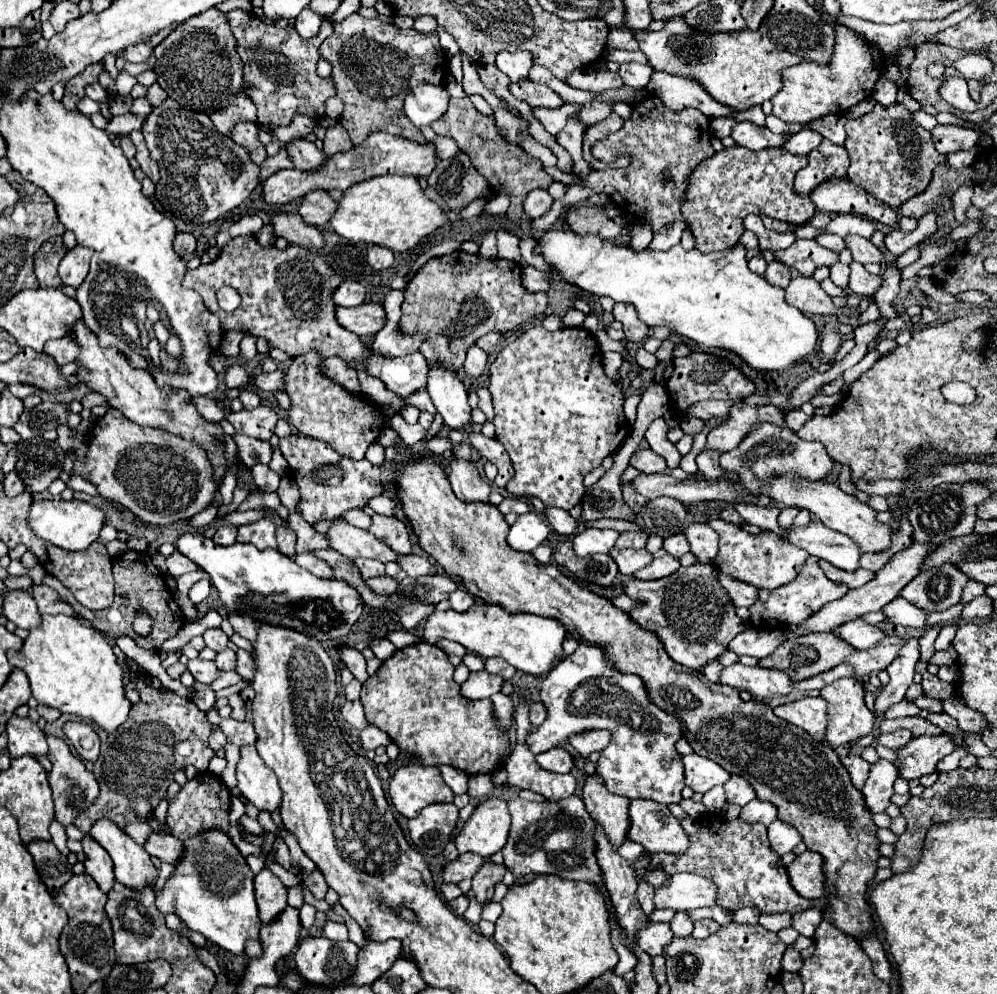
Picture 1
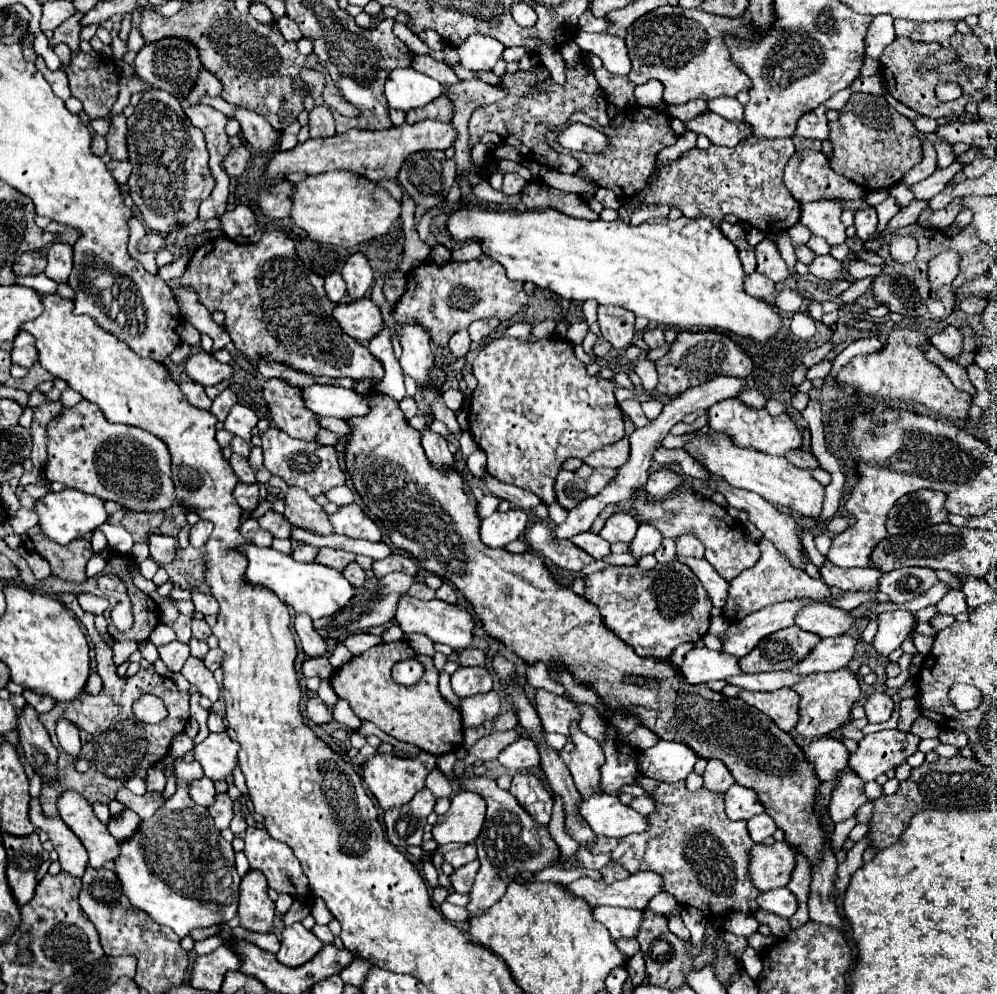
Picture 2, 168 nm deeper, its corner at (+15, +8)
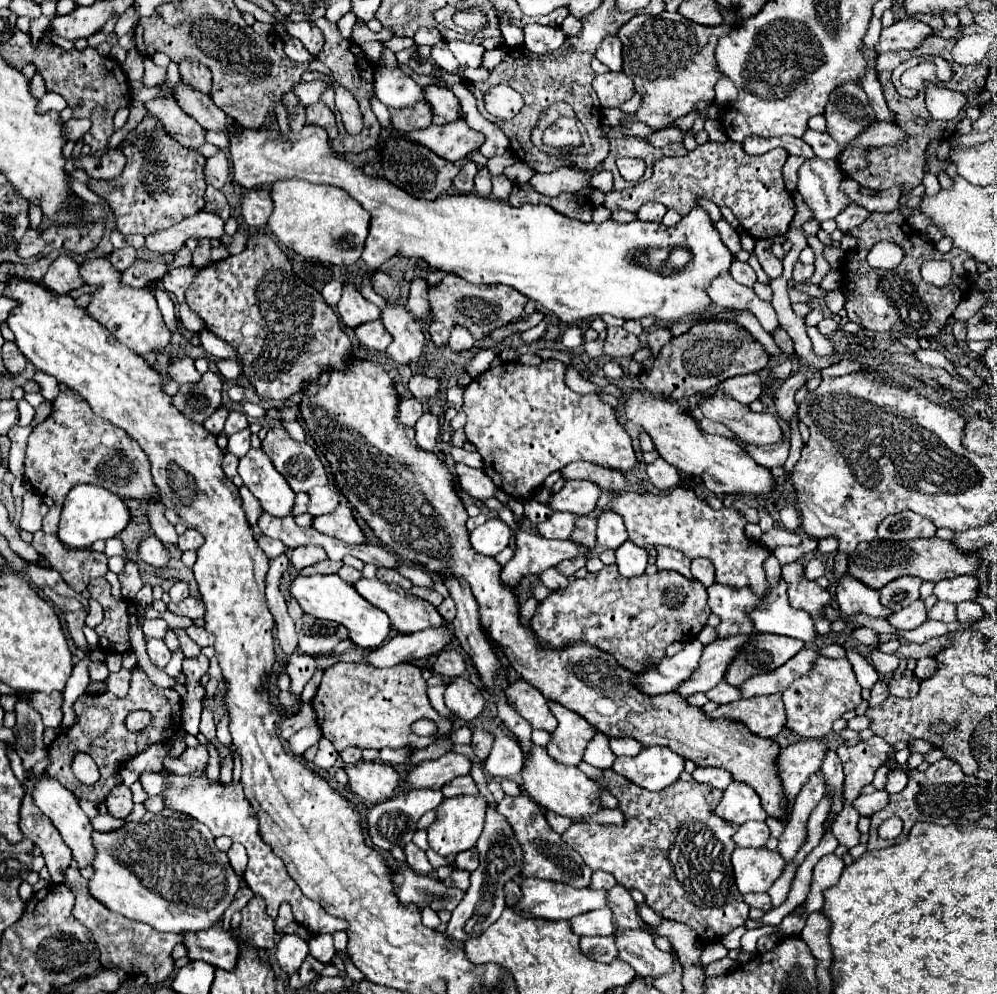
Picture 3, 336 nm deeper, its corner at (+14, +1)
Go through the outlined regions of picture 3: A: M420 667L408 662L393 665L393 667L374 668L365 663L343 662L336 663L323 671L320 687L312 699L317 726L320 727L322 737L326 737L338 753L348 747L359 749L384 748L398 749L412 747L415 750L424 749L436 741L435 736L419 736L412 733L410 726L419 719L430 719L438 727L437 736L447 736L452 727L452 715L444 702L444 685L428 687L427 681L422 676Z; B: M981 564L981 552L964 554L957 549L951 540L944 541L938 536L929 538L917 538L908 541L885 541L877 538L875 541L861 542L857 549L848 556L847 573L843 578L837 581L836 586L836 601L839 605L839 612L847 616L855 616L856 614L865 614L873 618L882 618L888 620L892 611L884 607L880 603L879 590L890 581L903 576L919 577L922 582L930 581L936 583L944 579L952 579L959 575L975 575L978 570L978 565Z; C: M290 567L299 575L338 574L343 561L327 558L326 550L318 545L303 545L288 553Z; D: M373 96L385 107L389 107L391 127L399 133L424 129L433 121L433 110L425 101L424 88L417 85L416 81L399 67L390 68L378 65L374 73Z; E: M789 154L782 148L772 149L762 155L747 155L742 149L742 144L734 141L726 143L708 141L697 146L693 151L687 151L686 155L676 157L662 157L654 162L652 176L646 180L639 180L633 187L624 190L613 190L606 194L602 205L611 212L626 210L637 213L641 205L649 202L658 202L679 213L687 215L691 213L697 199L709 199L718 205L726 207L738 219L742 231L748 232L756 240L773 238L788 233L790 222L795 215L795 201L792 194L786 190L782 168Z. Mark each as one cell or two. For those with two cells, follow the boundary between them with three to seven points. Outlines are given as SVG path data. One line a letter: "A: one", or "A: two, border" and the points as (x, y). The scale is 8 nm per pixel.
A: two, border (427, 686), (426, 693), (429, 704), (451, 722)
B: two, border (847, 571), (857, 580), (878, 590)
C: two, border (326, 559), (308, 565), (297, 572)
D: two, border (424, 100), (411, 106), (389, 108)
E: one

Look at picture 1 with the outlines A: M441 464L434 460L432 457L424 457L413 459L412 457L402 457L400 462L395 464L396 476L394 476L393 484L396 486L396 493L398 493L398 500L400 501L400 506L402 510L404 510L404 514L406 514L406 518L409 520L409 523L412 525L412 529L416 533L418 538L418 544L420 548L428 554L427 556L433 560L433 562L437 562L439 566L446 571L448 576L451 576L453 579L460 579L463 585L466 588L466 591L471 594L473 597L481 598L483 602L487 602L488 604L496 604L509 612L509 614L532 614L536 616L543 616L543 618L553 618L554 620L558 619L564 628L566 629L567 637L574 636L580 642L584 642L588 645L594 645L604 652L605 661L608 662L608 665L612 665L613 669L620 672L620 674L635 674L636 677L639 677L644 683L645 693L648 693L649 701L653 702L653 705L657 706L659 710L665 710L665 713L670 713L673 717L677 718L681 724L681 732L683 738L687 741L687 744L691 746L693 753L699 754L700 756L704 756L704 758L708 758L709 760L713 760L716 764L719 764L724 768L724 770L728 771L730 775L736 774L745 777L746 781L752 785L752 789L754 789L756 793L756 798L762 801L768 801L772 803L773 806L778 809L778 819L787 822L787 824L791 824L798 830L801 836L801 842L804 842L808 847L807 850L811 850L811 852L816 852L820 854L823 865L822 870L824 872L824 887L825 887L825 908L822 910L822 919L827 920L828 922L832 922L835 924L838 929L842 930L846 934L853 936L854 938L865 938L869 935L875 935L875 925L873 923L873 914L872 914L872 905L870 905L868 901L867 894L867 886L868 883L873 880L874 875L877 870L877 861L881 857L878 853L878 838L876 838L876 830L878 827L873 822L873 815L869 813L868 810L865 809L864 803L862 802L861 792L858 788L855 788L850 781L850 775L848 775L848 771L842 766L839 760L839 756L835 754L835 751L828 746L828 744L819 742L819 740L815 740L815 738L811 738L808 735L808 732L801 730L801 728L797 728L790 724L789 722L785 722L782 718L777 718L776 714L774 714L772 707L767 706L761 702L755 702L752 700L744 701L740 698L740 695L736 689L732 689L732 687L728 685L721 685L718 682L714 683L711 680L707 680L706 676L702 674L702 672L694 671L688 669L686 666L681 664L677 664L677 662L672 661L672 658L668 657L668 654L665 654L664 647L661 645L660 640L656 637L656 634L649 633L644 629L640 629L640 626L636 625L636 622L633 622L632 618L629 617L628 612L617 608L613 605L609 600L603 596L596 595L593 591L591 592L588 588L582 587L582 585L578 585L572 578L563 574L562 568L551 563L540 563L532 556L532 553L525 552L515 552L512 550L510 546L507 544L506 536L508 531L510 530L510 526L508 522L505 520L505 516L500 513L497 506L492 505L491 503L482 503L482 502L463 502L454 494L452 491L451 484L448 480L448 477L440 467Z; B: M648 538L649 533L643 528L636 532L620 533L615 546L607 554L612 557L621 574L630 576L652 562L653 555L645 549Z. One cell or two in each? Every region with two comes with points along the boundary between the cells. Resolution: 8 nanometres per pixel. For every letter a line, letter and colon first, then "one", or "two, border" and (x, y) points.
A: one
B: two, border (615, 546), (630, 547), (644, 548)

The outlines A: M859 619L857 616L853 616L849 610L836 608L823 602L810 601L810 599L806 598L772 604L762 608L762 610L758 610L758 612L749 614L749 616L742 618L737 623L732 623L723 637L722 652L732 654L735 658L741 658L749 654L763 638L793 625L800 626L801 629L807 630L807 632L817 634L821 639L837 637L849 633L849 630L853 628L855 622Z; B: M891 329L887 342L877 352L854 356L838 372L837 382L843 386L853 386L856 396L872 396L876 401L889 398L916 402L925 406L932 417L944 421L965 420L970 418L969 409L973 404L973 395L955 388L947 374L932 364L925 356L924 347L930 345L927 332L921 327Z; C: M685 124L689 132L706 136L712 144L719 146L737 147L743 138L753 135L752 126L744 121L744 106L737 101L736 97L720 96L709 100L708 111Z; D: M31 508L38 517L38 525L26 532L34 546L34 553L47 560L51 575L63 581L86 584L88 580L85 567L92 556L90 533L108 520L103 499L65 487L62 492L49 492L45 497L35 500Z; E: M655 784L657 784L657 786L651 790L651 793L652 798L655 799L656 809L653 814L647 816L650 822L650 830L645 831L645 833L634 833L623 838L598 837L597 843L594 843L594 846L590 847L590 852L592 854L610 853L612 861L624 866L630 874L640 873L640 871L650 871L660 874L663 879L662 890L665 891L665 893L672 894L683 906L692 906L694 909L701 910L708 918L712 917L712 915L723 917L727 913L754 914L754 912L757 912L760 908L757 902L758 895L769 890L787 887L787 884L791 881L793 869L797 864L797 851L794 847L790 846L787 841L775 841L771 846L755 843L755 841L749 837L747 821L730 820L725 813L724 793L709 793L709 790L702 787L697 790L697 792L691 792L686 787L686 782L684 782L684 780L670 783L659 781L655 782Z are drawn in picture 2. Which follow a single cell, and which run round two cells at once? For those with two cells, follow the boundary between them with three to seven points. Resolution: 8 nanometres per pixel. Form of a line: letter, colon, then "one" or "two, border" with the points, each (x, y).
A: two, border (815, 602), (804, 606), (796, 614), (793, 620), (794, 624)
B: one
C: two, border (708, 111), (713, 111), (727, 119), (743, 121)
D: two, border (38, 525), (47, 537), (57, 543), (64, 544), (72, 539), (88, 537)
E: two, border (756, 843), (749, 851), (748, 873), (752, 883), (761, 892)

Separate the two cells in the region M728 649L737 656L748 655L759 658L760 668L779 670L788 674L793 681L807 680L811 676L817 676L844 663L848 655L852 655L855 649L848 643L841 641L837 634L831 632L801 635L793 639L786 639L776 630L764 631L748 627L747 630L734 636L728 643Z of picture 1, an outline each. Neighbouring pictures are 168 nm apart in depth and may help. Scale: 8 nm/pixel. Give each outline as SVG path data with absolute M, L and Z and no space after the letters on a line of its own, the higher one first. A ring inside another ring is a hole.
M748 627L740 635L734 636L728 643L728 649L738 657L748 655L762 659L770 656L785 640L776 630L764 631Z
M831 632L817 633L812 635L801 635L793 639L786 639L770 656L759 659L760 668L779 670L788 674L793 681L807 680L811 676L817 676L844 663L848 655L852 655L855 649L848 643L841 641L837 634Z

